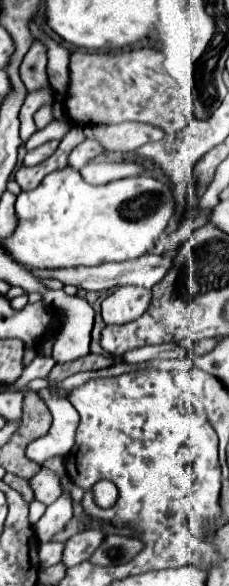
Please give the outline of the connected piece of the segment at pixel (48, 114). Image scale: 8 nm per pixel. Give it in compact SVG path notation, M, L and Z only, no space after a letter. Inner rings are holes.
M48 104L48 106L44 106L44 108L40 108L36 114L34 114L34 124L36 124L36 128L44 128L50 120L52 120L52 110L50 110L52 106Z

